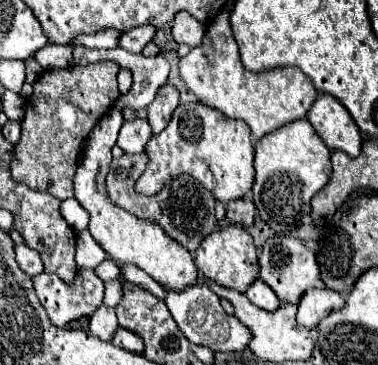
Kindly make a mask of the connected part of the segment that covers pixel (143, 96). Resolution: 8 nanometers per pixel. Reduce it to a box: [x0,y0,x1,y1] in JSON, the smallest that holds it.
[73,47,169,111]

